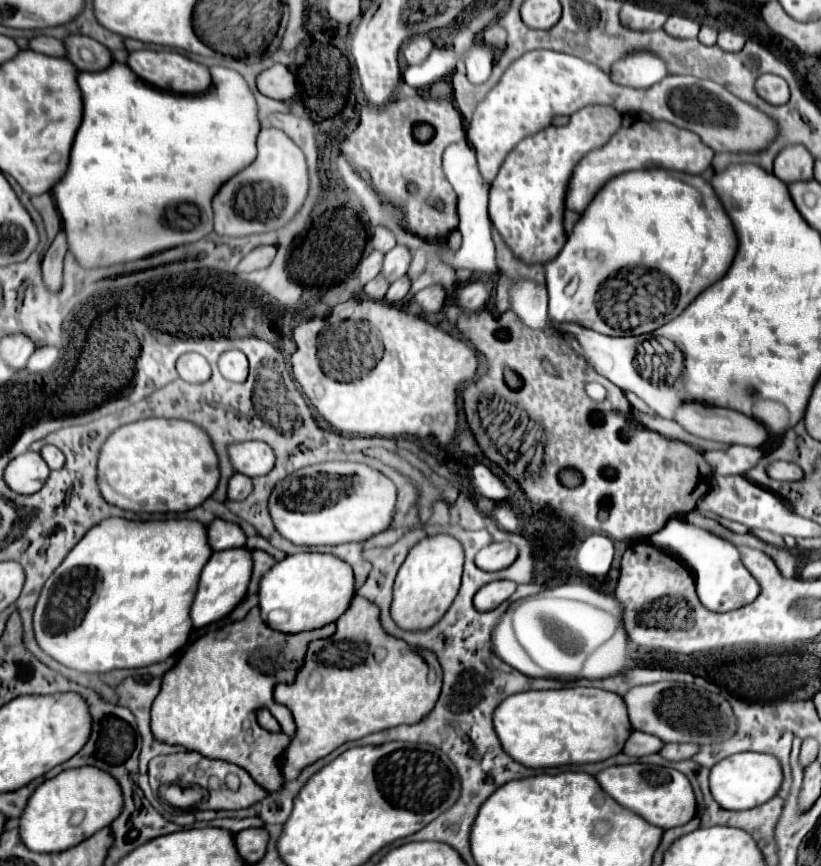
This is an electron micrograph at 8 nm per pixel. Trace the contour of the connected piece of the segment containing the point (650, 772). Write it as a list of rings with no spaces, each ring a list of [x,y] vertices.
[[[633,763],[633,765],[619,765],[619,767],[607,767],[597,775],[599,785],[623,807],[635,811],[641,815],[645,821],[651,825],[657,825],[661,829],[671,829],[689,823],[695,817],[697,811],[697,801],[691,789],[689,779],[667,767],[659,765],[643,765],[643,763]]]

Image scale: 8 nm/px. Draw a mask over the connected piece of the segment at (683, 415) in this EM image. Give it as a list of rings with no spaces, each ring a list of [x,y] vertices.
[[[685,403],[679,407],[675,421],[689,433],[701,437],[701,439],[709,439],[709,441],[717,441],[717,443],[727,443],[727,445],[745,445],[745,447],[761,447],[767,439],[769,433],[767,429],[755,421],[753,417],[747,417],[739,411],[733,409],[723,409],[723,407],[709,407],[703,403]]]

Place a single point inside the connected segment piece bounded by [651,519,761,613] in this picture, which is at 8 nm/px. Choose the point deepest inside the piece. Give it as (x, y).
(723, 584)

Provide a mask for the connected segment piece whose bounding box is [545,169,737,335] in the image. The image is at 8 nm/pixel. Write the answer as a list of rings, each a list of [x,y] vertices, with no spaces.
[[[643,169],[617,175],[603,187],[603,191],[599,191],[599,195],[595,195],[591,207],[587,207],[587,211],[577,221],[559,257],[545,263],[549,317],[555,323],[577,323],[603,335],[615,335],[615,329],[611,329],[597,311],[597,291],[619,269],[637,265],[657,269],[675,283],[675,295],[679,295],[681,313],[703,289],[707,289],[727,273],[735,253],[737,233],[709,181],[701,179],[699,175],[667,169]]]

